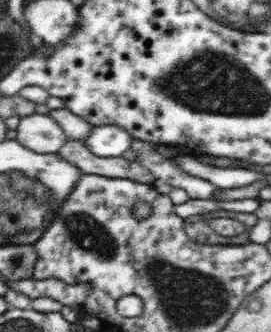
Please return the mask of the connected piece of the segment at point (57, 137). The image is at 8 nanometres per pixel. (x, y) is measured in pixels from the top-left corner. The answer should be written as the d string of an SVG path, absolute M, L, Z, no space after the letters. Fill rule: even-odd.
M37 114L20 118L16 138L26 148L36 153L58 154L69 137L60 124L48 114Z

